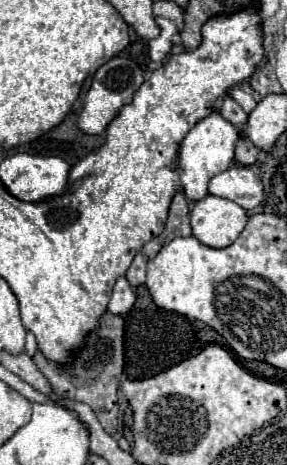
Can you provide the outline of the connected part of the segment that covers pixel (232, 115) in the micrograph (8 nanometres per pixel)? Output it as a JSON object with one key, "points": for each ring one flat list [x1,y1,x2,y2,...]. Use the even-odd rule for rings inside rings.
{"points":[[229,95,223,99,219,111,221,111,221,115,223,115,227,121,231,121,233,125,243,125,243,123,247,121,247,113,245,113]]}

